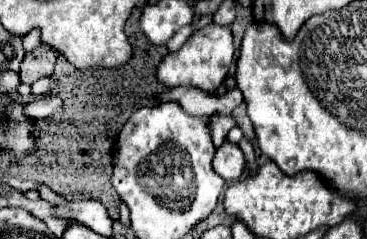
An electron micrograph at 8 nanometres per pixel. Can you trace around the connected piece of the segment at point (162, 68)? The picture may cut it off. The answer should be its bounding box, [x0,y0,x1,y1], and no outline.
[157,24,233,92]

